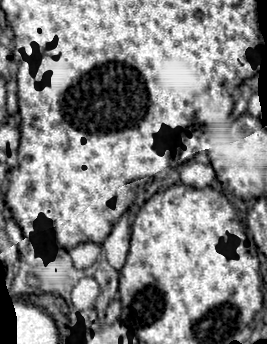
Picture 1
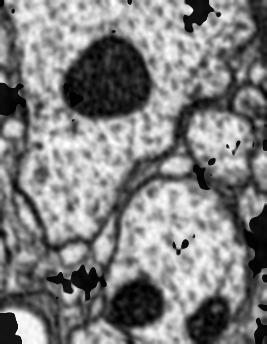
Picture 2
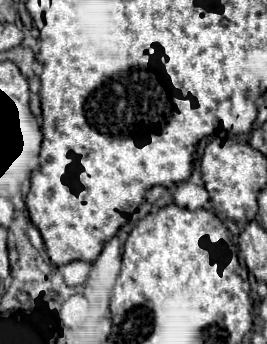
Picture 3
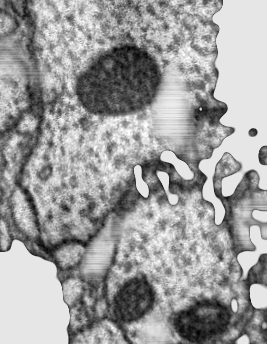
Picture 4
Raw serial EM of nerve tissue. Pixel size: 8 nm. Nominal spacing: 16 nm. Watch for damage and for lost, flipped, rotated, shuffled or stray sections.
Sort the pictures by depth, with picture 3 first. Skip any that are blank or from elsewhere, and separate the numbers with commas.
3, 1, 2, 4

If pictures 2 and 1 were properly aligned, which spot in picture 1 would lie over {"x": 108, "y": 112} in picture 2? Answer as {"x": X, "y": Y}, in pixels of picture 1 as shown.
{"x": 104, "y": 130}

